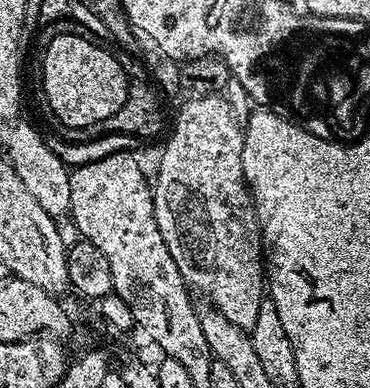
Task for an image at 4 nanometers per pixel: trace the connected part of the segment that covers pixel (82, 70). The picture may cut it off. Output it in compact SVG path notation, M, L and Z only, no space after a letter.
M56 35L44 51L44 99L60 123L69 129L106 121L122 109L130 82L124 66L106 49L86 41L80 35Z

